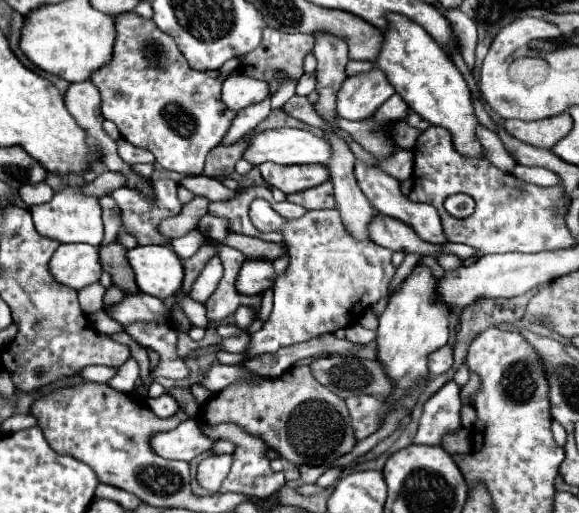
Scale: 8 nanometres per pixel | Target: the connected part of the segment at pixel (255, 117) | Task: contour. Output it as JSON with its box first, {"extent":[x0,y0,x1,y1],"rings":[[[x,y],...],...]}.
{"extent":[224,95,270,143],"rings":[[[268,95],[264,101],[252,105],[252,107],[246,107],[242,111],[238,111],[236,119],[232,121],[232,127],[228,131],[228,135],[224,137],[224,143],[236,143],[240,137],[248,135],[252,129],[256,129],[256,125],[268,117],[270,113],[270,97]]]}

